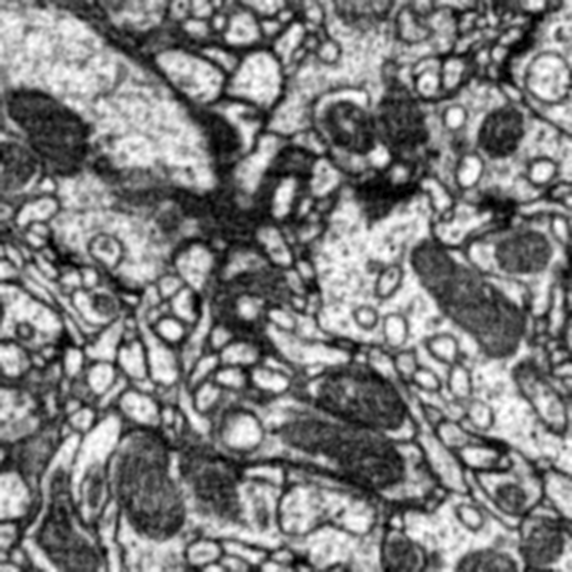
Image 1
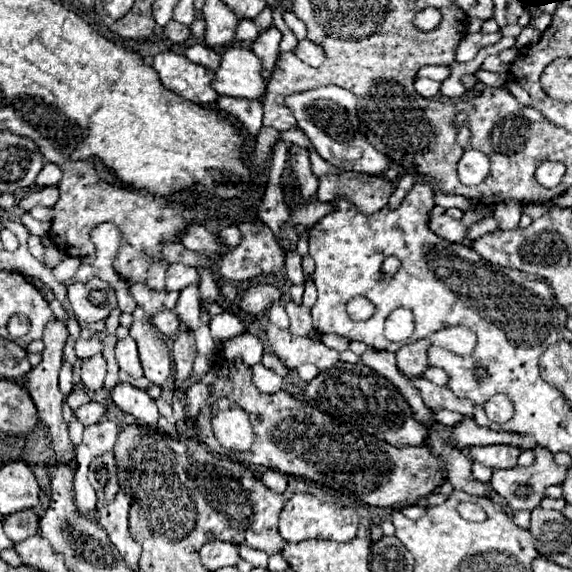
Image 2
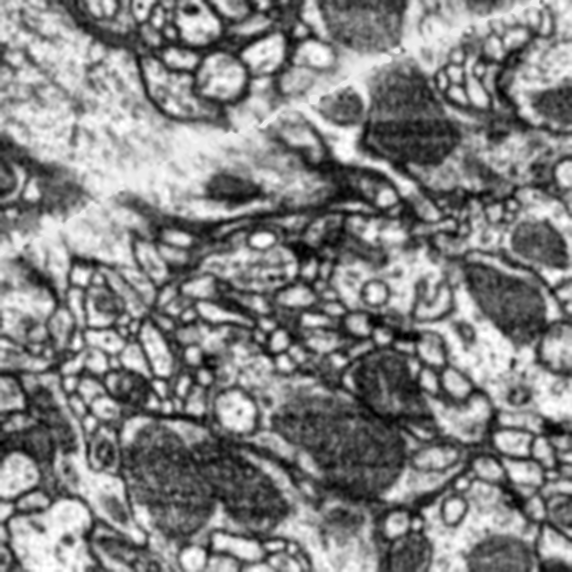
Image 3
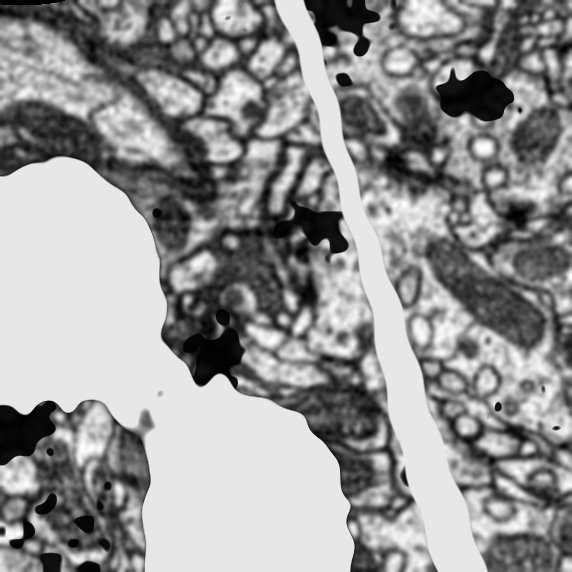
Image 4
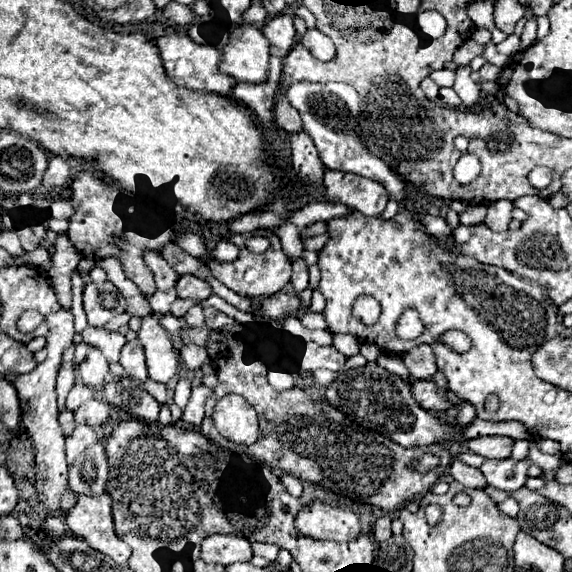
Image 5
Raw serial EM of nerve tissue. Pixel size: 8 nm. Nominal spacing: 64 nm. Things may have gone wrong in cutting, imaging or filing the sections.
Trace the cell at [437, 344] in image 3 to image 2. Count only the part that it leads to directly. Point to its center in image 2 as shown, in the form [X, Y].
[411, 357]

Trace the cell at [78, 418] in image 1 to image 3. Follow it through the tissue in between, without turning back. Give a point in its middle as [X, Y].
[106, 408]

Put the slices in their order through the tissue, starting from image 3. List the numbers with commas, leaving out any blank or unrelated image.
3, 5, 2, 1, 4

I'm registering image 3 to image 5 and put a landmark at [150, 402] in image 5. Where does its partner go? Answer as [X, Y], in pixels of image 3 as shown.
[153, 398]

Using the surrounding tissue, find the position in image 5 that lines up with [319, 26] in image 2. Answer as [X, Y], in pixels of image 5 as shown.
[332, 22]

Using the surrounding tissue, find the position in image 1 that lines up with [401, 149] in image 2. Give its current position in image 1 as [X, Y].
[406, 152]

